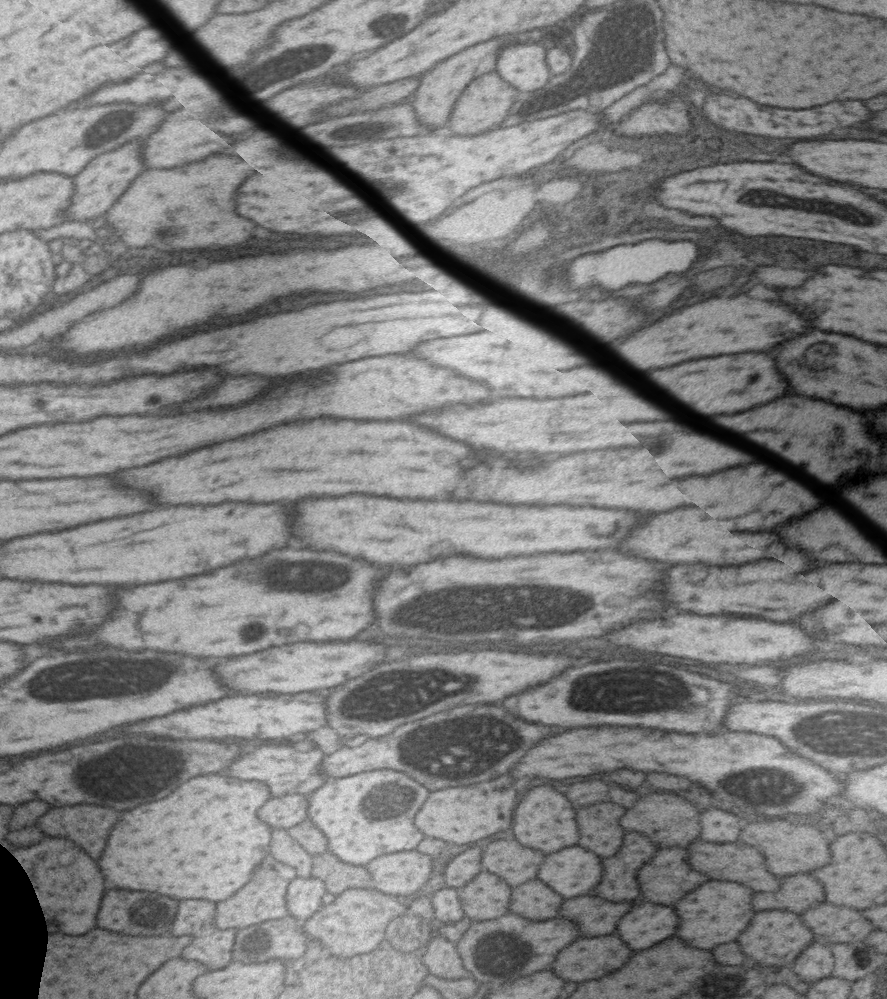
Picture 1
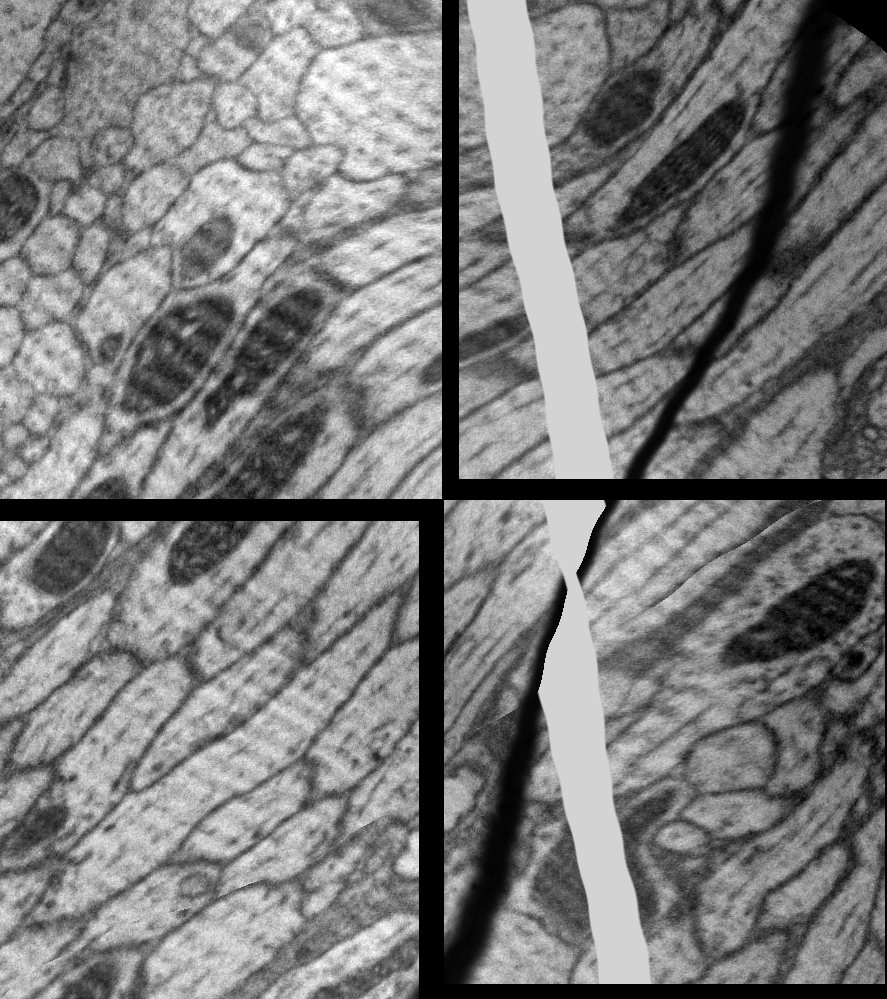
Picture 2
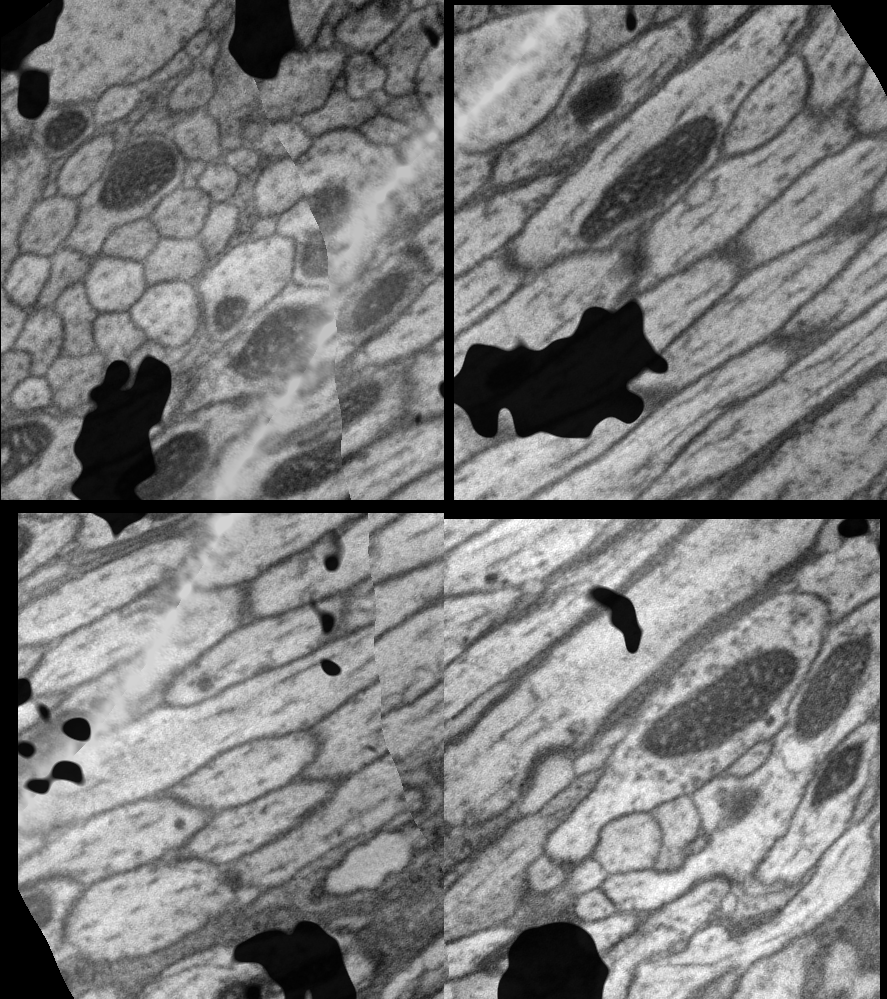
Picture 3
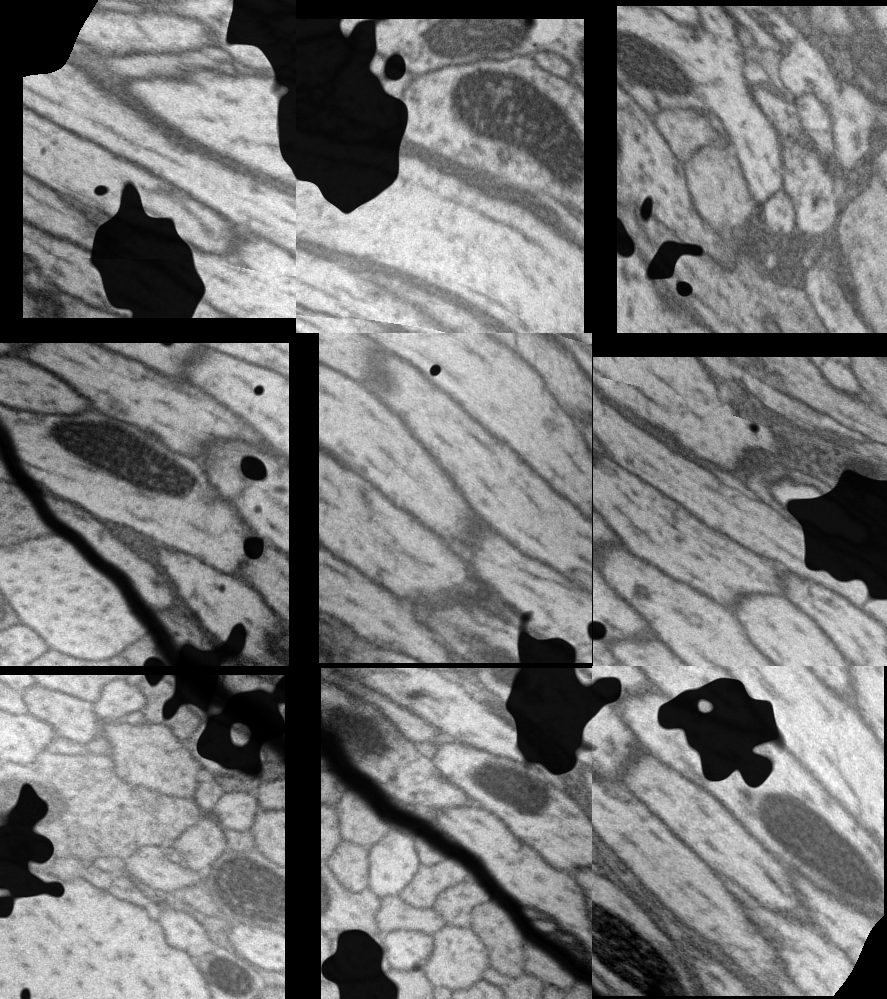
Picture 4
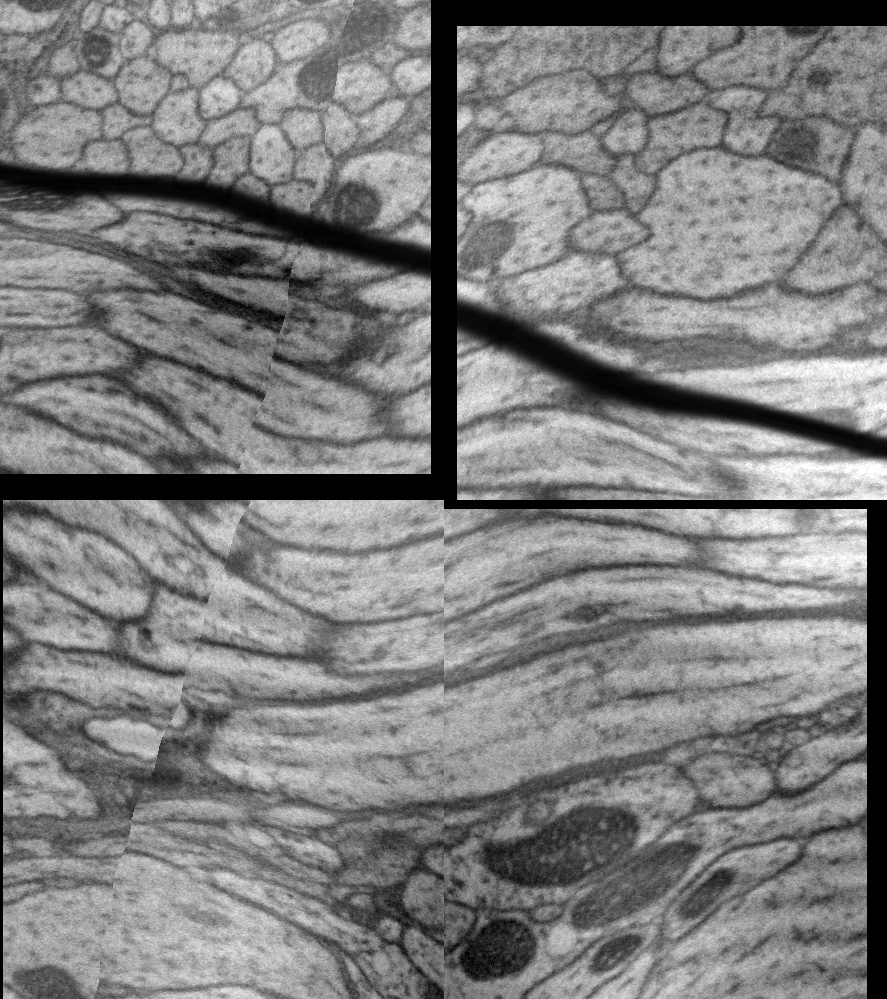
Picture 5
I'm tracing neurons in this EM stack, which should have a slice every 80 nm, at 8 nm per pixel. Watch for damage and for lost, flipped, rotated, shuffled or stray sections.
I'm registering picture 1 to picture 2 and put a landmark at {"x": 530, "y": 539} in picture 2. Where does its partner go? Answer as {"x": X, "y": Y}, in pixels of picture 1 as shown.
{"x": 408, "y": 350}

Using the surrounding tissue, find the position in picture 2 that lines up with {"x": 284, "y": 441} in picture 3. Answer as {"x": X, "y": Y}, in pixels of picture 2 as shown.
{"x": 194, "y": 494}

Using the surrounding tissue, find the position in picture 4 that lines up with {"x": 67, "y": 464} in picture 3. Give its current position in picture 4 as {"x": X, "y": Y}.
{"x": 522, "y": 864}

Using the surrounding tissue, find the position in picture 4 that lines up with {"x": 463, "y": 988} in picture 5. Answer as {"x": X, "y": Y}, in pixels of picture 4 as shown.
{"x": 715, "y": 79}

